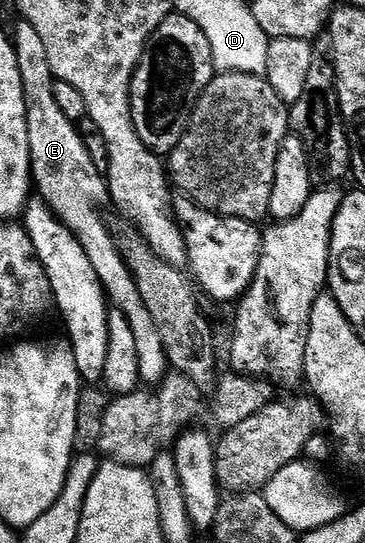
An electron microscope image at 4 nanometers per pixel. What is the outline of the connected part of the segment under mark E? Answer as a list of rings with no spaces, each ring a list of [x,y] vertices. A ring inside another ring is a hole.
[[[20,29],[20,49],[16,52],[16,58],[24,84],[24,98],[28,104],[27,127],[33,184],[40,193],[39,198],[76,235],[111,304],[130,323],[130,331],[134,331],[134,347],[138,347],[140,380],[145,386],[155,386],[163,382],[169,372],[168,356],[164,350],[162,335],[158,335],[158,327],[154,327],[154,319],[150,319],[150,311],[146,303],[142,303],[136,280],[128,281],[132,272],[125,263],[121,246],[112,237],[103,215],[100,214],[99,203],[106,201],[108,197],[107,182],[101,174],[99,176],[96,173],[94,159],[76,129],[78,127],[75,122],[68,119],[55,103],[52,90],[54,78],[47,61],[46,47],[38,31]]]

